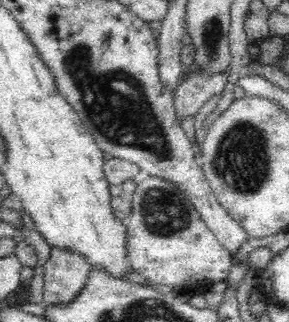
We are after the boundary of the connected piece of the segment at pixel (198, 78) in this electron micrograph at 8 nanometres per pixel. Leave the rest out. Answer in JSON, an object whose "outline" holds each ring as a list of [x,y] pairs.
{"outline":[[[194,72],[188,74],[174,88],[176,120],[182,122],[188,116],[194,117],[207,100],[221,94],[228,82],[228,77],[229,73],[206,75],[206,73]]]}

